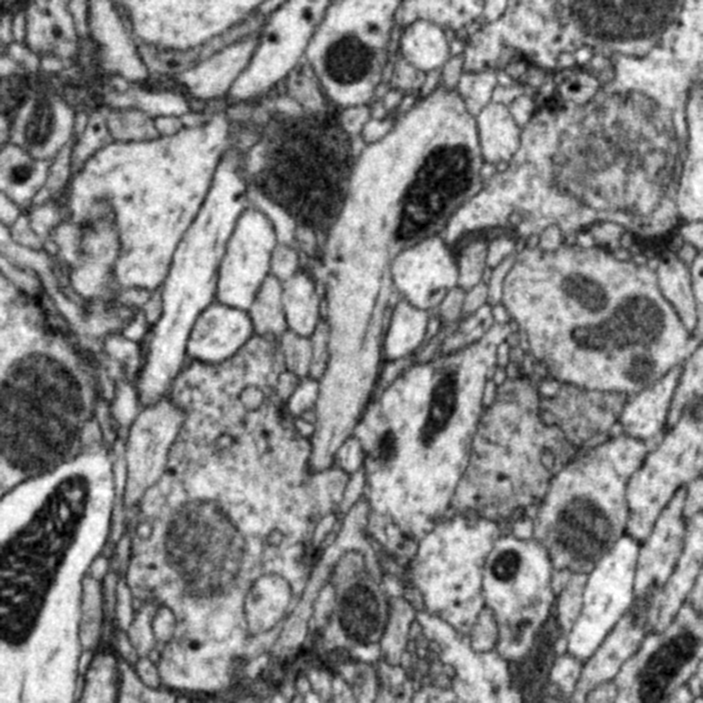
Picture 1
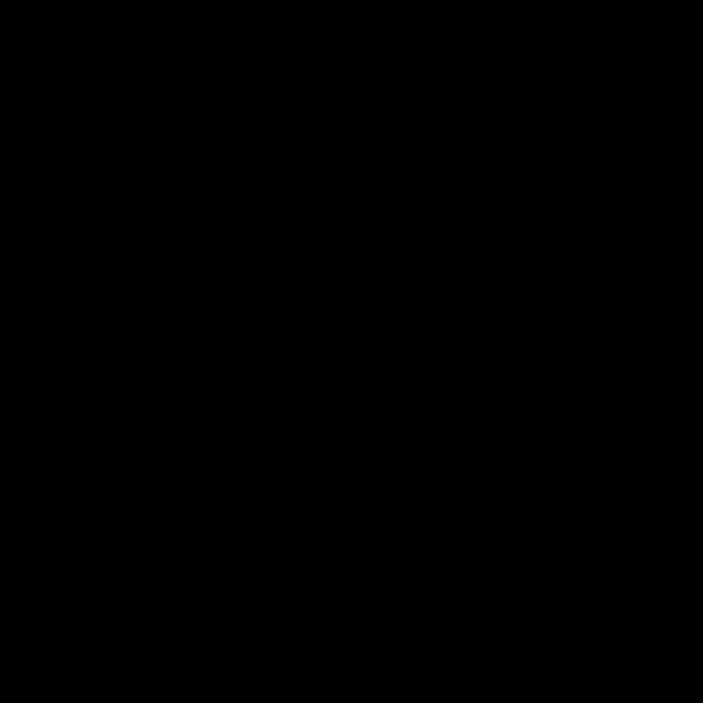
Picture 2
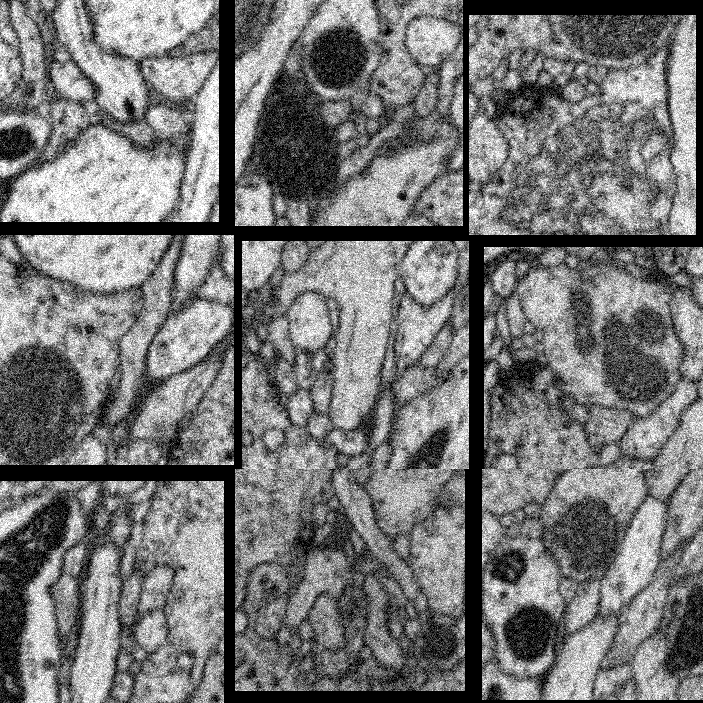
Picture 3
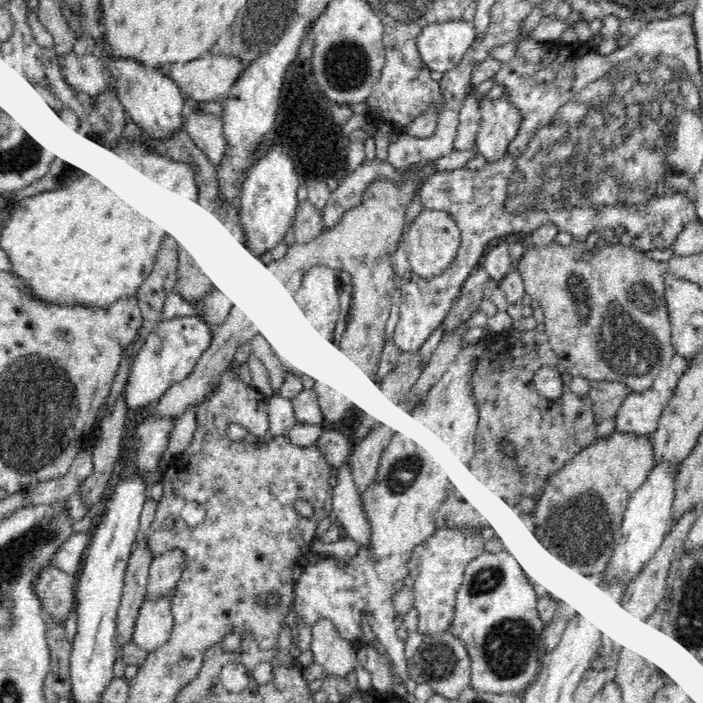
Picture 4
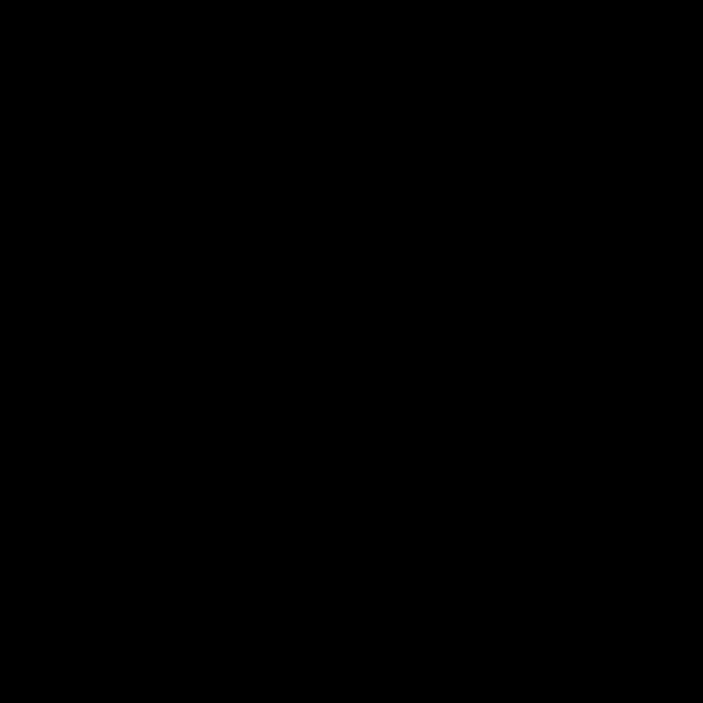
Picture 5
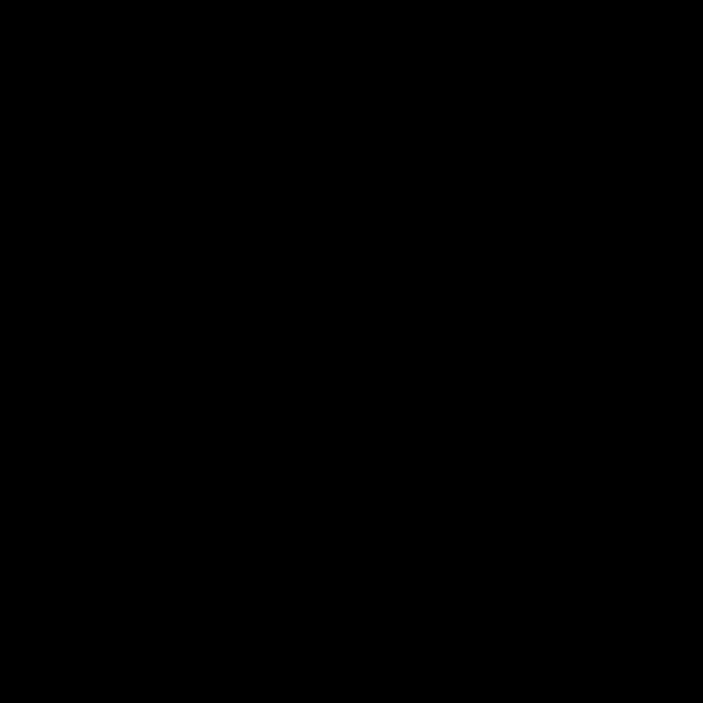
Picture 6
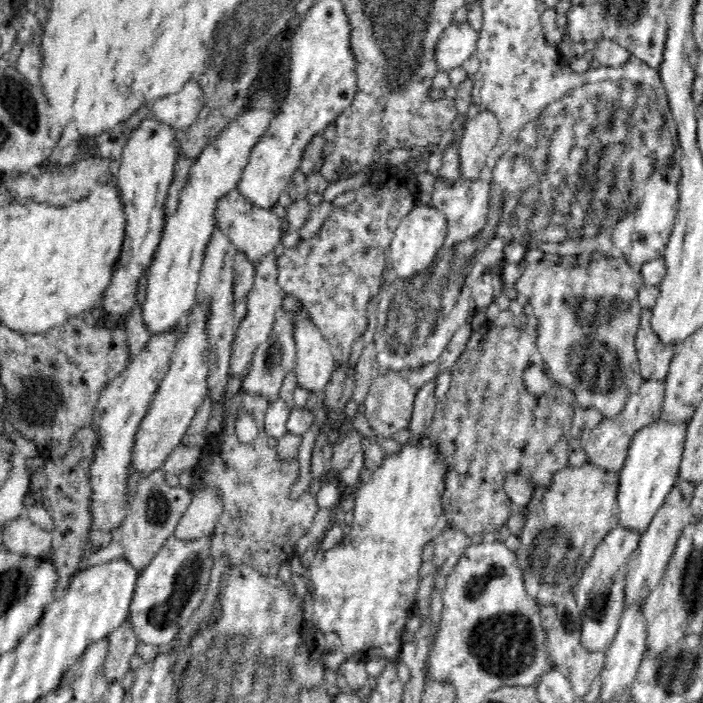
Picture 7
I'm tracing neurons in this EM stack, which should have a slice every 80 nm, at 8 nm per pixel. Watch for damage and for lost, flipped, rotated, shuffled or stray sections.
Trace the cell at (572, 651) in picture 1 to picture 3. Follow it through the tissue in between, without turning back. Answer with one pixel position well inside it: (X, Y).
(640, 554)

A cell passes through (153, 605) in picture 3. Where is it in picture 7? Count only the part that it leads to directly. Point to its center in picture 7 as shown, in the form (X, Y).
(205, 508)

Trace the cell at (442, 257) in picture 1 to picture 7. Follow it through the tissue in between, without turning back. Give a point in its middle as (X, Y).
(419, 237)

